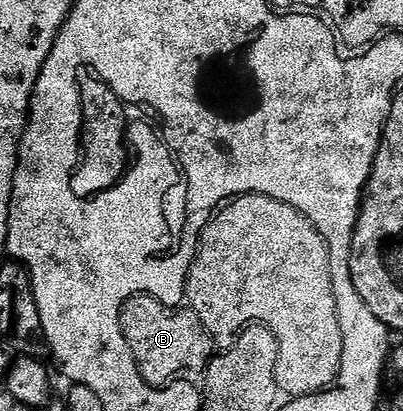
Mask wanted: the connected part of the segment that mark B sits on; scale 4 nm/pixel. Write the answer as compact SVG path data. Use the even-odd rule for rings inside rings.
M146 293L120 297L120 305L116 305L116 329L120 329L120 341L124 341L128 357L132 357L132 369L136 369L140 385L203 382L208 362L214 356L214 338L194 310L163 305Z

